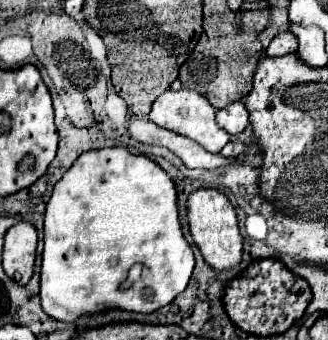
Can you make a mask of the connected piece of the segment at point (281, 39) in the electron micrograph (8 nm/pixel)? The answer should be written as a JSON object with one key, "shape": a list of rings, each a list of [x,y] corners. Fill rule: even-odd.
{"shape":[[[283,31],[283,33],[279,33],[279,35],[275,35],[275,37],[271,39],[271,43],[269,43],[269,47],[265,49],[265,53],[279,57],[279,55],[295,53],[295,51],[297,51],[297,45],[299,45],[297,37],[295,37],[291,31]]]}

